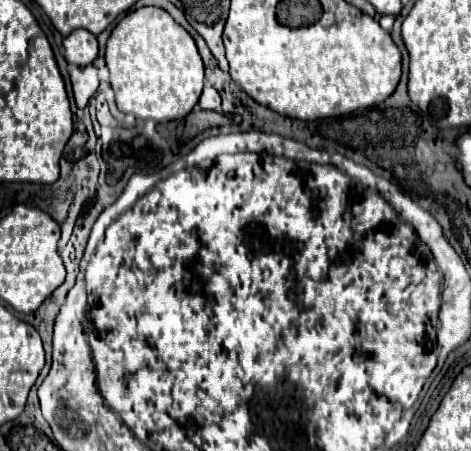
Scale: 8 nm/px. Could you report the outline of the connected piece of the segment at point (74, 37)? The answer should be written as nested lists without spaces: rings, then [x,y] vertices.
[[[75,29],[71,35],[65,37],[63,47],[65,59],[79,67],[93,63],[93,59],[97,57],[97,37],[87,29]]]

